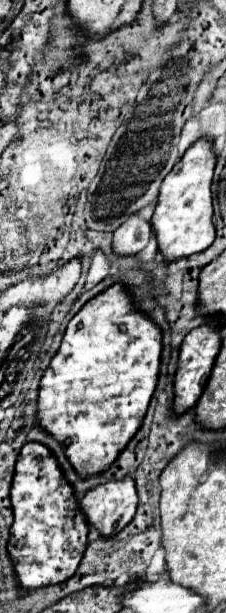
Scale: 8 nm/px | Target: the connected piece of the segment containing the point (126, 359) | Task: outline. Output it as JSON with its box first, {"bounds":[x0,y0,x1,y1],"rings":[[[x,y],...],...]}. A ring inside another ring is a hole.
{"bounds":[36,284,160,478],"rings":[[[120,284],[110,286],[108,290],[86,302],[84,308],[70,320],[60,350],[56,352],[50,368],[46,368],[40,380],[36,422],[44,432],[58,440],[80,478],[96,476],[108,470],[142,426],[148,402],[158,382],[160,350],[160,328],[146,314],[134,310],[130,292]]]}

